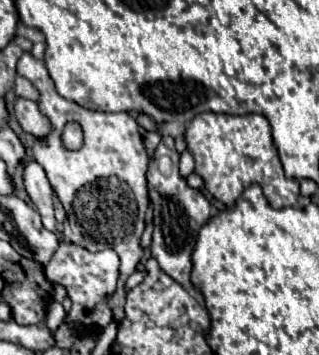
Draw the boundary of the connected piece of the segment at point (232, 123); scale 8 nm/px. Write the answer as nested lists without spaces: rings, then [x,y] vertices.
[[[203,112],[185,130],[187,150],[195,156],[195,172],[205,180],[205,188],[223,204],[231,206],[253,182],[261,182],[263,194],[273,208],[297,206],[299,180],[287,180],[271,138],[271,126],[261,114],[215,114]]]

